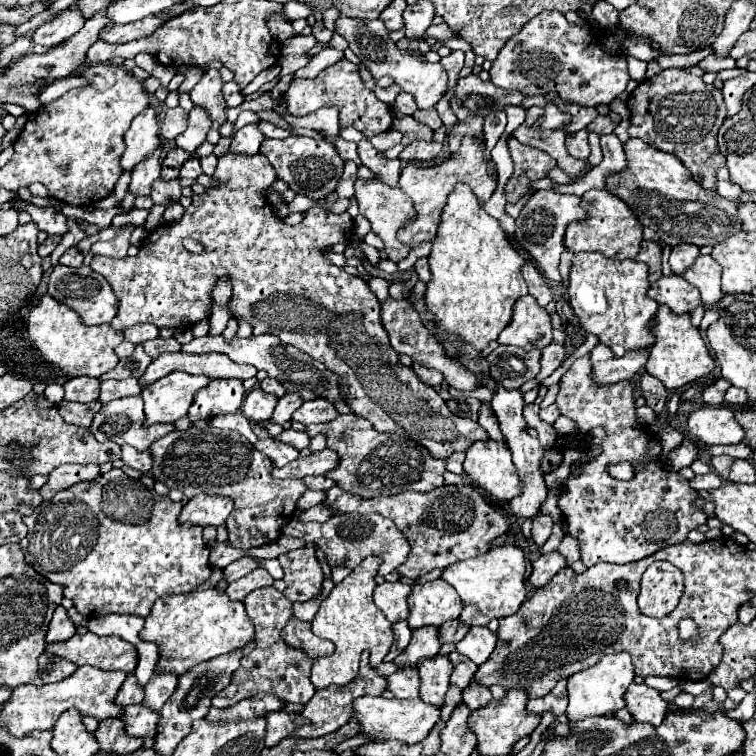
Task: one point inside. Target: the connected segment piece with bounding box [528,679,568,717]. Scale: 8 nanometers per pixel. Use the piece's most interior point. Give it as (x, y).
(556, 701)

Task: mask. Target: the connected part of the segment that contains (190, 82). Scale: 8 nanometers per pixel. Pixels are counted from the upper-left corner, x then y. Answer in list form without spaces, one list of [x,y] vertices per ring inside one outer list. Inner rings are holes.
[[[200,67],[188,69],[188,71],[186,71],[186,79],[184,79],[182,87],[180,87],[180,93],[190,93],[192,87],[202,79],[202,75],[204,75],[204,69],[200,69]]]

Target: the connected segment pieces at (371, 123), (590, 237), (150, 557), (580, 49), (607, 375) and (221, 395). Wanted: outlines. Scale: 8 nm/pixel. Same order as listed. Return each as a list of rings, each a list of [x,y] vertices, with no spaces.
[[[346,59],[326,67],[322,71],[322,81],[320,79],[294,79],[290,83],[284,99],[286,99],[288,111],[292,115],[308,115],[324,105],[338,105],[340,125],[344,125],[344,127],[352,125],[354,129],[358,129],[366,137],[380,135],[380,133],[388,131],[392,125],[392,109],[386,103],[382,103],[374,95],[374,91],[362,83],[358,67]]]
[[[592,189],[592,191],[584,193],[582,207],[588,209],[588,219],[582,223],[572,223],[568,227],[568,231],[566,231],[566,249],[568,251],[572,251],[572,253],[598,251],[598,253],[604,253],[610,257],[620,257],[620,259],[638,255],[640,243],[642,243],[642,223],[634,217],[630,207],[626,207],[626,203],[622,203],[622,199],[618,199],[616,195],[612,195],[606,189],[602,189],[602,191]]]
[[[110,469],[108,473],[102,473],[98,479],[90,481],[90,483],[78,483],[62,493],[56,493],[52,499],[44,501],[42,507],[36,507],[32,515],[28,515],[24,519],[26,527],[28,527],[28,537],[20,541],[22,553],[26,555],[26,563],[32,565],[42,577],[46,577],[52,583],[60,583],[66,587],[66,597],[74,601],[74,607],[90,617],[98,617],[98,615],[108,615],[108,613],[132,613],[132,615],[140,615],[146,617],[152,609],[152,605],[164,597],[164,595],[174,595],[174,593],[188,593],[194,587],[202,585],[204,581],[210,579],[212,575],[212,567],[208,563],[208,553],[210,549],[206,547],[206,543],[202,541],[202,527],[194,525],[194,523],[178,523],[178,515],[180,515],[182,503],[172,501],[170,497],[162,497],[152,489],[146,489],[140,481],[130,479],[128,475],[124,475],[122,469]]]
[[[544,11],[530,19],[520,33],[508,39],[508,43],[500,49],[496,61],[490,69],[490,81],[506,91],[520,91],[522,95],[546,95],[556,91],[564,101],[574,101],[584,107],[598,107],[602,103],[610,103],[616,99],[628,85],[630,75],[626,67],[626,57],[622,53],[612,55],[602,49],[602,37],[594,27],[584,21],[582,25],[568,23],[560,11]]]
[[[600,343],[598,347],[592,349],[590,361],[594,367],[594,371],[592,371],[594,381],[608,385],[608,383],[632,379],[632,375],[638,373],[646,365],[648,353],[646,351],[628,351],[622,357],[614,357],[614,353],[606,345]]]
[[[212,379],[198,391],[188,411],[190,421],[212,419],[224,413],[236,413],[244,401],[244,385],[240,379]]]

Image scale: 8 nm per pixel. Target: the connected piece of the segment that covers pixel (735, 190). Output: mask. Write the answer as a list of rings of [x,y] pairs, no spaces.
[[[720,167],[716,171],[716,191],[724,197],[724,199],[736,199],[740,201],[740,193],[742,189],[730,181],[730,175],[728,175],[728,167]]]

